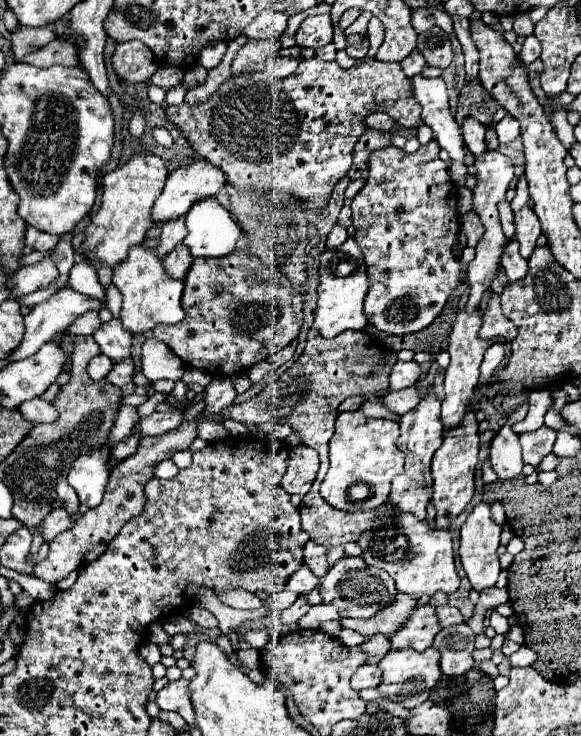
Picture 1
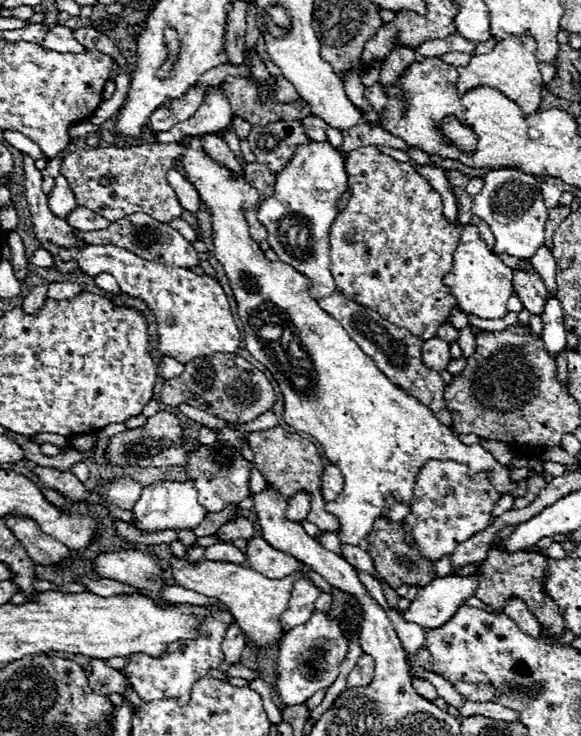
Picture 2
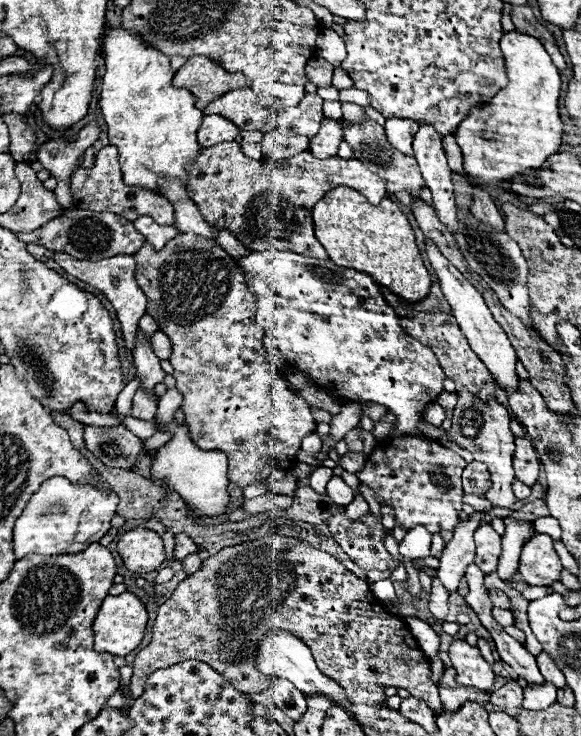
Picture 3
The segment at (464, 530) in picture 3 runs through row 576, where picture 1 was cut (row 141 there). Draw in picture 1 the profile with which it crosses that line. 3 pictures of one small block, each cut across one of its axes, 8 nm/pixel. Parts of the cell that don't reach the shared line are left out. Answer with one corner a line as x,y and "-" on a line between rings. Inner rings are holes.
414,76
412,80
412,94
422,106
422,120
434,130
434,136
452,160
464,160
464,144
460,128
450,114
446,84
442,78
424,78

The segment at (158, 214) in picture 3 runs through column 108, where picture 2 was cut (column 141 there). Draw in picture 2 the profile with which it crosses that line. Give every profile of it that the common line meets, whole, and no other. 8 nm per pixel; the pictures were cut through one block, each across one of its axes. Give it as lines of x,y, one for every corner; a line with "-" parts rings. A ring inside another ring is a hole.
160,142
132,148
114,148
114,146
92,148
92,150
78,148
62,158
60,174
68,180
68,186
74,192
76,202
80,202
80,206
90,208
92,212
110,222
126,218
134,212
144,212
154,220
168,224
170,220
180,218
184,212
174,188
166,180
168,170
176,166
184,150
186,146
182,144
160,144
-
108,174
116,176
116,182
112,186
100,186
98,180

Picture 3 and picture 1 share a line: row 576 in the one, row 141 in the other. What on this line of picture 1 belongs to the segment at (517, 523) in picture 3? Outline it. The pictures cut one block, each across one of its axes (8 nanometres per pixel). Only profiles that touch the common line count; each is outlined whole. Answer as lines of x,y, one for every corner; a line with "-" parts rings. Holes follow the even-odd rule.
506,114
506,116
496,124
496,134
498,134
500,144
512,142
512,140
518,138
518,134
520,134
520,124
518,124
518,120
516,120
512,114

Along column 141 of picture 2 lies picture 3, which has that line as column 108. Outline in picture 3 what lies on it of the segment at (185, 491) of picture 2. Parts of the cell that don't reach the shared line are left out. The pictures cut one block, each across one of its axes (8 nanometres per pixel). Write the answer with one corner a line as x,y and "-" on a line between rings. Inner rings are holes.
62,476
48,478
40,490
30,498
24,512
14,526
14,550
16,558
26,554
74,554
98,542
110,528
110,520
116,514
118,496
104,494
92,486
72,486

